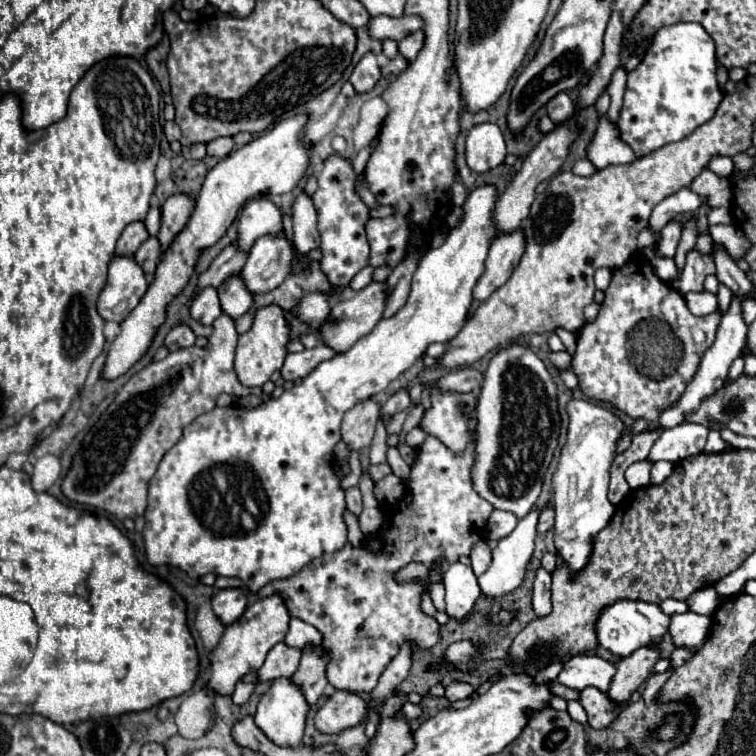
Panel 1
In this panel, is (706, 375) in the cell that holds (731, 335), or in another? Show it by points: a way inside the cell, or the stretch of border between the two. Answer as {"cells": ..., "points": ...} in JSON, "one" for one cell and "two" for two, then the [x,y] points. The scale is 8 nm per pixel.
{"cells":"one","points":[[721,354]]}

